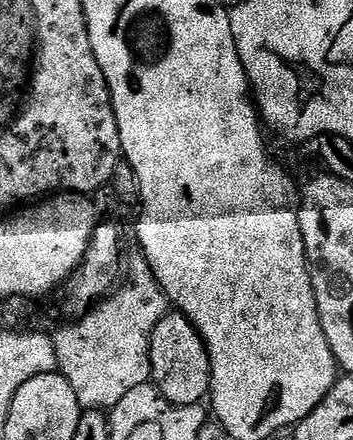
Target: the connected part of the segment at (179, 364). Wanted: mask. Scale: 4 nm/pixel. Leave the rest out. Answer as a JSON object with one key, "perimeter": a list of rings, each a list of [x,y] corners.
{"perimeter":[[[170,312],[158,320],[150,340],[151,381],[161,396],[175,406],[199,406],[209,397],[212,389],[212,369],[208,359],[208,350],[200,334],[179,312]]]}

